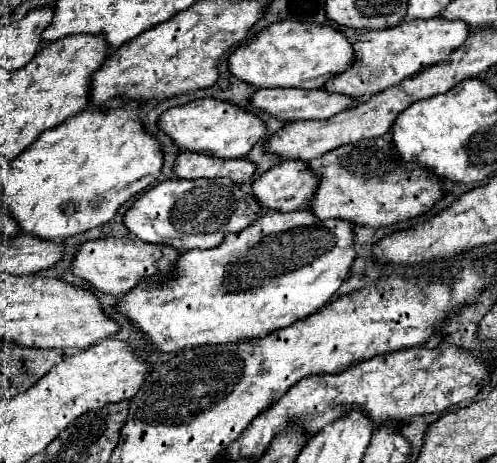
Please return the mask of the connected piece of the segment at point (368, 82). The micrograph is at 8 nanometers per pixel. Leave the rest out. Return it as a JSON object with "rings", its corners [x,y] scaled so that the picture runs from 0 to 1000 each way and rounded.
{"rings":[[[891,37],[831,41],[811,45],[803,58],[726,71],[722,84],[710,89],[710,106],[718,114],[714,136],[694,158],[662,171],[654,179],[654,192],[666,201],[690,201],[706,210],[746,210],[779,188],[807,179],[827,162],[839,162],[843,153],[867,140],[899,132],[899,123],[932,97],[940,76],[944,54],[936,54],[932,45],[903,45]]]}

